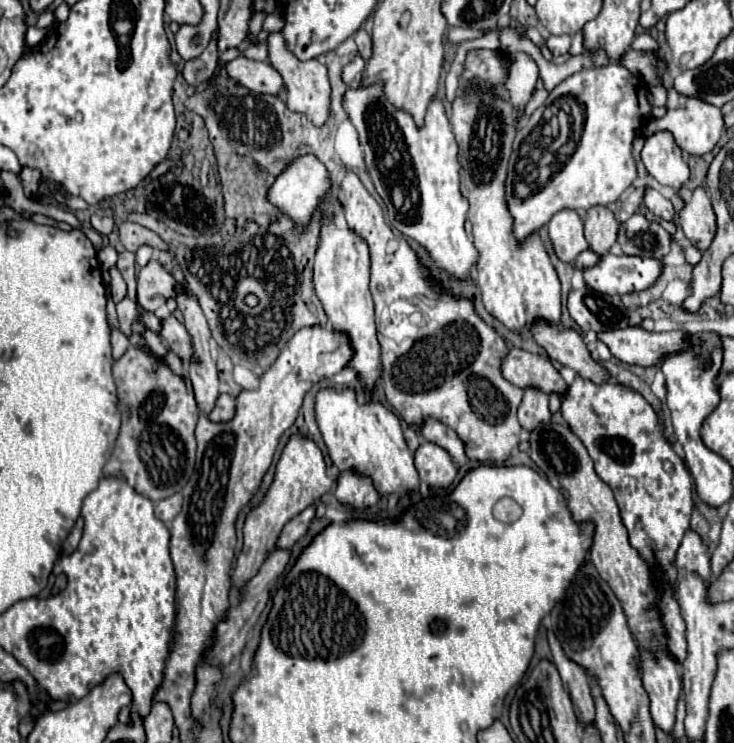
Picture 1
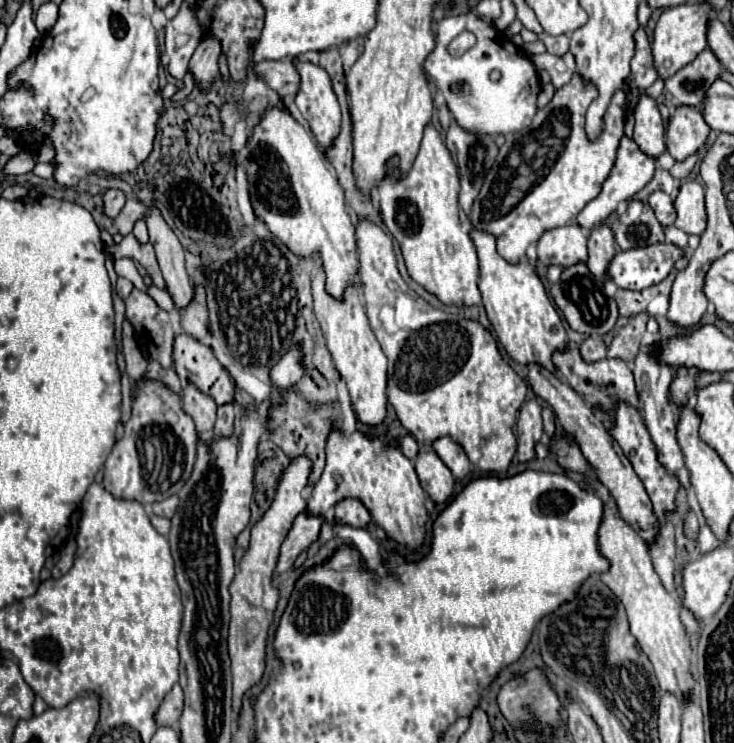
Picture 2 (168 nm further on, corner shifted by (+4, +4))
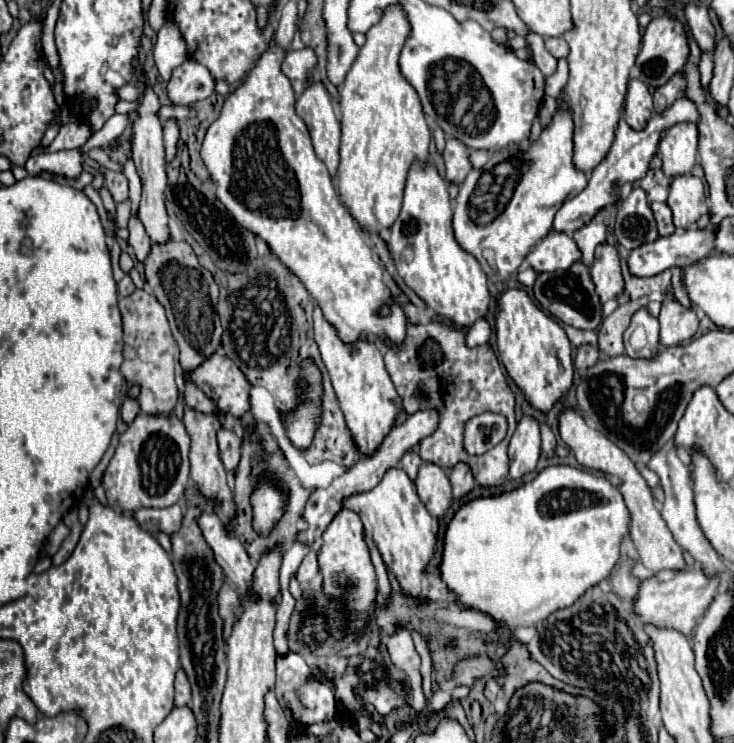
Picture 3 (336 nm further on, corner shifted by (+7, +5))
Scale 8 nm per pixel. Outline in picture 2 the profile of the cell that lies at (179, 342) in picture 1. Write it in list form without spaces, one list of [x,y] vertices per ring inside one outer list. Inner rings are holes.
[[[179,334],[175,338],[173,360],[179,378],[211,396],[217,406],[235,402],[235,384],[209,346],[195,338],[187,338],[187,334]]]

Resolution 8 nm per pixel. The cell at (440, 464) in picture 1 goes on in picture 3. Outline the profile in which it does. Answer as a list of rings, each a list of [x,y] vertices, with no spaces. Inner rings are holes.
[[[434,463],[420,465],[418,477],[416,477],[416,489],[432,517],[440,517],[448,509],[452,499],[452,487],[446,471],[440,469],[438,465]]]

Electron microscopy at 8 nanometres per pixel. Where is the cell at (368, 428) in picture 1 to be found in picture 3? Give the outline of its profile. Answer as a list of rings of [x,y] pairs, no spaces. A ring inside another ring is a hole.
[[[392,467],[384,473],[382,481],[374,489],[356,493],[352,497],[344,497],[342,507],[352,509],[360,515],[366,533],[372,535],[378,551],[382,553],[384,563],[396,575],[402,591],[418,597],[420,579],[424,575],[426,563],[434,555],[436,537],[430,527],[432,517],[424,509],[424,503],[420,501],[410,477],[400,467]]]

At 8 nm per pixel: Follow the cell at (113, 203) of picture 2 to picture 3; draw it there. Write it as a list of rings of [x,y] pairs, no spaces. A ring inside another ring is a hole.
[[[106,171],[106,189],[112,193],[114,203],[128,199],[128,179],[124,177],[124,173]]]

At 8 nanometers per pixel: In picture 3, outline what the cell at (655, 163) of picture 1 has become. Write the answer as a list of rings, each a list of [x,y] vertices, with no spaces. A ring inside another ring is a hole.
[[[632,79],[628,83],[628,95],[626,95],[626,121],[632,129],[640,131],[654,115],[652,95],[648,87],[640,79]]]

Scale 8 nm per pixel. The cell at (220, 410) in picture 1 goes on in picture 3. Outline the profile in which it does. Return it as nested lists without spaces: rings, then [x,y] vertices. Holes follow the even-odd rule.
[[[220,429],[218,431],[218,445],[220,445],[220,457],[226,469],[236,469],[238,461],[240,461],[240,447],[242,447],[242,439],[234,435],[234,431],[230,429]]]

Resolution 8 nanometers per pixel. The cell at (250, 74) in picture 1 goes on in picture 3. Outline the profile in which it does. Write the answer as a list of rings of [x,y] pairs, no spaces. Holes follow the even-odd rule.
[[[300,49],[300,51],[286,53],[282,61],[282,73],[290,79],[296,95],[300,95],[304,87],[308,85],[308,77],[312,75],[314,67],[316,67],[316,55],[312,49]]]

